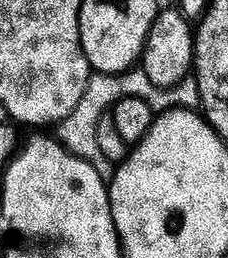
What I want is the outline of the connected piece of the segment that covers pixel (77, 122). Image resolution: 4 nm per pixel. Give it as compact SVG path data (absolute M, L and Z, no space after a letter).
M140 68L127 71L125 74L95 74L90 77L84 96L70 116L60 122L56 128L57 141L62 143L67 151L86 162L90 162L97 170L97 175L106 183L114 181L115 163L112 163L100 149L97 143L97 129L103 116L122 99L142 99L156 113L166 113L173 109L193 110L201 107L199 82L192 74L186 77L171 90L156 88L152 80L144 75Z

